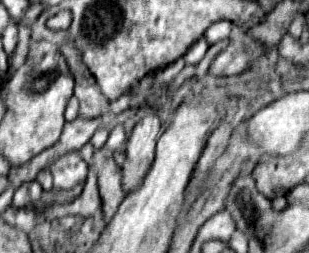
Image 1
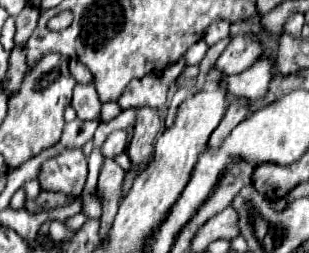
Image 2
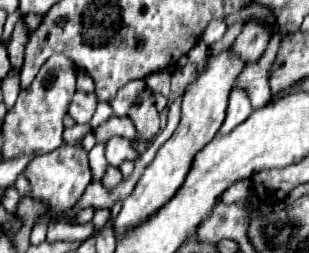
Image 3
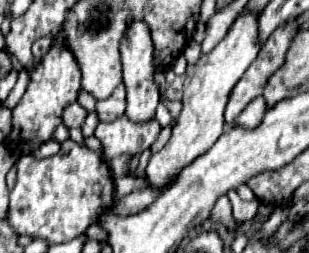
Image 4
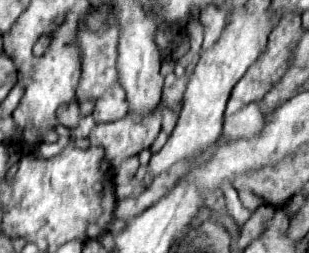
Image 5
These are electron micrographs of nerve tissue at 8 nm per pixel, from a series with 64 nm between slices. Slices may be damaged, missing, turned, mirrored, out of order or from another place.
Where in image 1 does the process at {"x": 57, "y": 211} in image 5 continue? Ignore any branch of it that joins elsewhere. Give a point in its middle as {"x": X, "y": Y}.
{"x": 68, "y": 171}

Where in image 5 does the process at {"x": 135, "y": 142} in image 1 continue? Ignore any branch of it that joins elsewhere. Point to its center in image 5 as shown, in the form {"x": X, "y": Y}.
{"x": 139, "y": 59}

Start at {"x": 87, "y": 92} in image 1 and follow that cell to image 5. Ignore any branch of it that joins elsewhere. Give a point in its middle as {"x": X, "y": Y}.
{"x": 69, "y": 115}

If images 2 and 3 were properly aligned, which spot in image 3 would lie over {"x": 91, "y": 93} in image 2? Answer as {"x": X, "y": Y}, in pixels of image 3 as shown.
{"x": 91, "y": 93}

